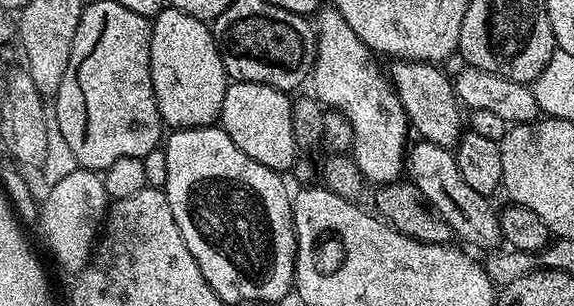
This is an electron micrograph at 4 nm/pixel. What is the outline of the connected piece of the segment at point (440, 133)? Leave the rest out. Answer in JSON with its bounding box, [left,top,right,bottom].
[388,59,464,149]

